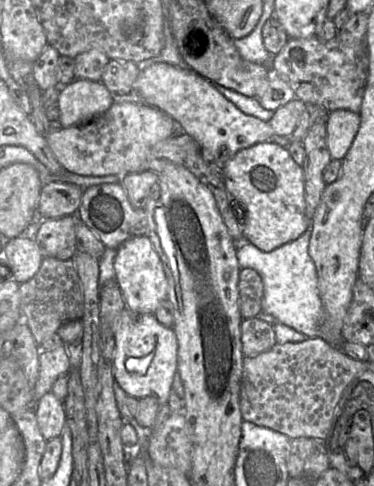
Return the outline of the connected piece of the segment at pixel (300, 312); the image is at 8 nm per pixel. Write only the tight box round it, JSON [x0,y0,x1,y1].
[237,226,323,337]

